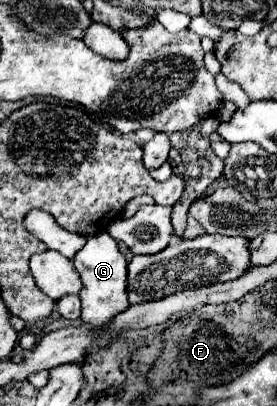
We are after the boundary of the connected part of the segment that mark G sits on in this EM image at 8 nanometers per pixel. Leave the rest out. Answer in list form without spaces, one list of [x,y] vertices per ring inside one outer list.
[[[104,231],[98,235],[90,235],[86,245],[76,253],[72,259],[74,267],[84,283],[80,291],[82,299],[82,315],[80,319],[92,327],[106,325],[116,313],[128,309],[128,295],[126,295],[126,259],[116,247],[116,241]]]

